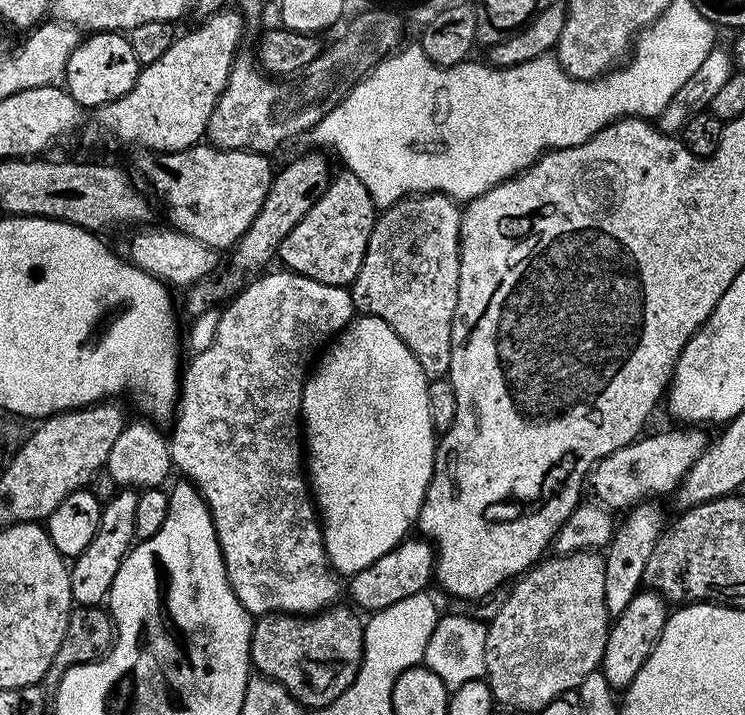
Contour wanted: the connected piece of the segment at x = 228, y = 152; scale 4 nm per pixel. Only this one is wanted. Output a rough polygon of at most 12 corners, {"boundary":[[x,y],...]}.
{"boundary":[[141,151],[173,229],[231,250],[272,185],[267,155]]}

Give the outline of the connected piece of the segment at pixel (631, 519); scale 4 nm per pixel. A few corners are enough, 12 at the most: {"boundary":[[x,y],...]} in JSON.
{"boundary":[[659,503],[627,509],[606,547],[606,610],[615,618],[644,584],[666,527]]}

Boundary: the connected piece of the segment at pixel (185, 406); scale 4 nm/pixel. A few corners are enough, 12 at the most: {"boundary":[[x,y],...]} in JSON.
{"boundary":[[268,270],[187,361],[168,449],[253,617],[335,605],[305,379],[348,288]]}

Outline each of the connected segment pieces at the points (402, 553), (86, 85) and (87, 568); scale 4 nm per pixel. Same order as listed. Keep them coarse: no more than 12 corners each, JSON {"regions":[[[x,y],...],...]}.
{"regions":[[[405,538],[347,581],[371,614],[428,592],[436,550]],[[94,32],[62,80],[81,109],[129,92],[141,67],[127,35]],[[138,495],[102,504],[70,564],[72,603],[103,605],[134,547]]]}

